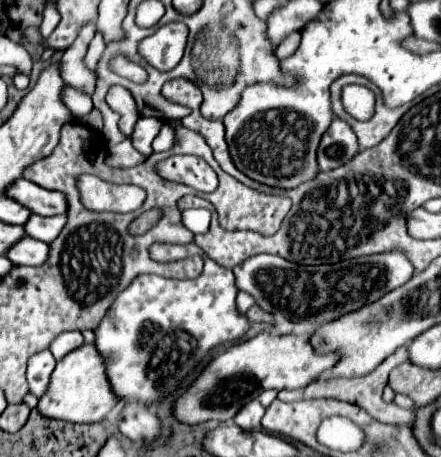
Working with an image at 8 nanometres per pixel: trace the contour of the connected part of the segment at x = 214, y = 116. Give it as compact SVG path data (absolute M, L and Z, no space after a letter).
M234 82L234 86L226 88L226 90L210 90L210 88L200 88L204 102L202 102L202 116L208 120L222 120L228 112L232 112L232 108L236 108L236 104L240 102L240 92L244 92L244 88L240 88L238 82Z

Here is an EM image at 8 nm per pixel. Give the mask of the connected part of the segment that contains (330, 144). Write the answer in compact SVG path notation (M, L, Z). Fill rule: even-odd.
M334 120L332 126L322 136L320 148L318 148L318 164L320 170L334 170L338 166L344 166L348 160L352 160L360 152L356 134L344 120Z

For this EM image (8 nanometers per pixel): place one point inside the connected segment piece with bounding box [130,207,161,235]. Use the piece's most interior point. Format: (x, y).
(142, 223)

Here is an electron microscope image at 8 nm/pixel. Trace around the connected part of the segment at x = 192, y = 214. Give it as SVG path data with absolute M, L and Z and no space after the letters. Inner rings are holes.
M187 209L182 211L182 224L193 234L204 234L208 231L211 213L206 209Z

